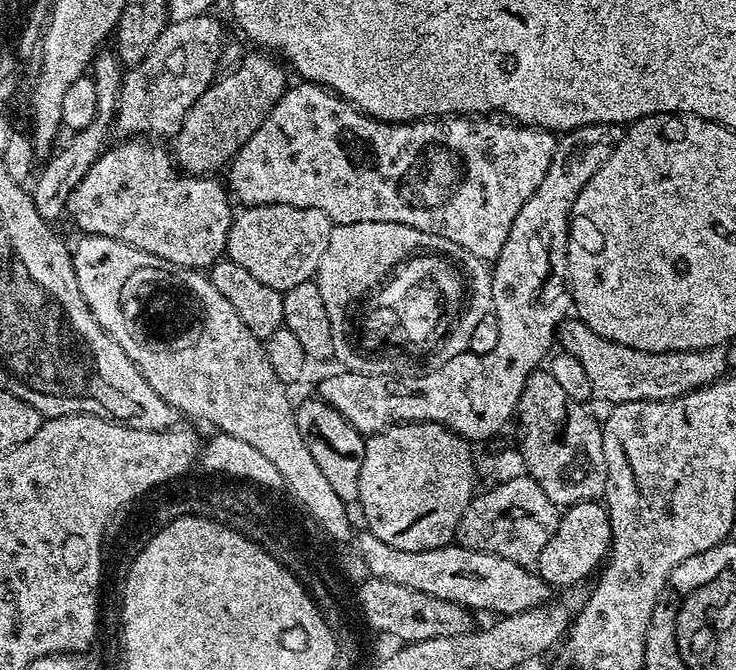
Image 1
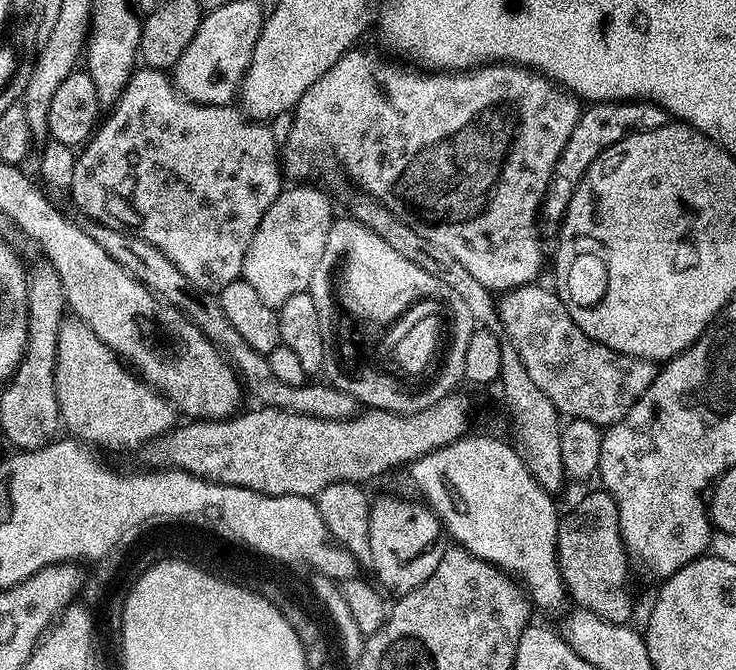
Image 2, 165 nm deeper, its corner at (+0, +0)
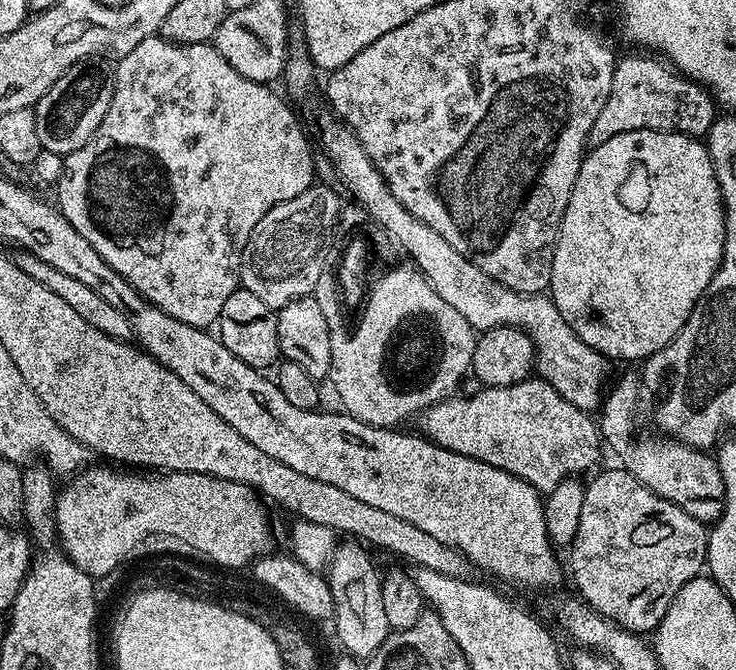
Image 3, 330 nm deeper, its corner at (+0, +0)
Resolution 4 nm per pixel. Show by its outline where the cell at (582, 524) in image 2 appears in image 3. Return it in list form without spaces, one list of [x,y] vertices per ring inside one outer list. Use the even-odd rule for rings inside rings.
[[[622,466],[615,467],[608,468],[605,472],[597,471],[595,473],[597,476],[592,481],[587,481],[584,497],[582,498],[582,514],[578,521],[578,534],[574,534],[570,545],[570,551],[572,551],[572,580],[576,583],[577,590],[580,591],[577,592],[579,599],[586,601],[594,610],[598,610],[598,614],[602,614],[608,620],[613,620],[615,624],[622,626],[627,632],[652,634],[655,633],[657,626],[662,622],[670,602],[674,602],[678,590],[682,590],[682,586],[686,582],[690,582],[695,576],[699,576],[705,571],[708,558],[709,529],[706,527],[705,521],[690,518],[690,514],[686,514],[678,506],[674,506],[674,502],[654,494],[654,490],[650,490],[642,482],[638,482],[638,478],[634,478],[632,472],[627,472]]]

